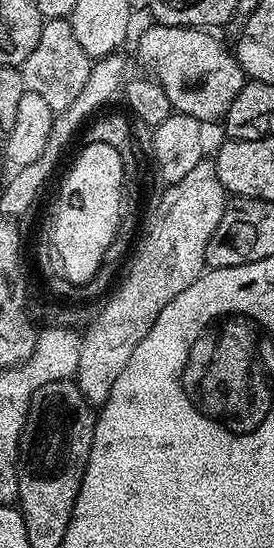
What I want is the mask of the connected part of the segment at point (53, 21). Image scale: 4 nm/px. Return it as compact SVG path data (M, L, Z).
M49 18L42 28L42 36L38 36L38 44L34 44L34 52L26 56L19 72L25 90L38 92L38 96L46 99L46 104L50 104L52 110L59 112L70 107L86 87L93 63L93 59L86 56L82 44L78 44L74 37L71 21L68 18Z

